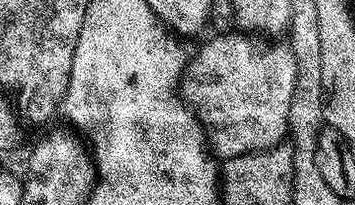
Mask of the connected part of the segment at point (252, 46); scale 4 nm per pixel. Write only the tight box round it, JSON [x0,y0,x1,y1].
[184,34,296,160]

